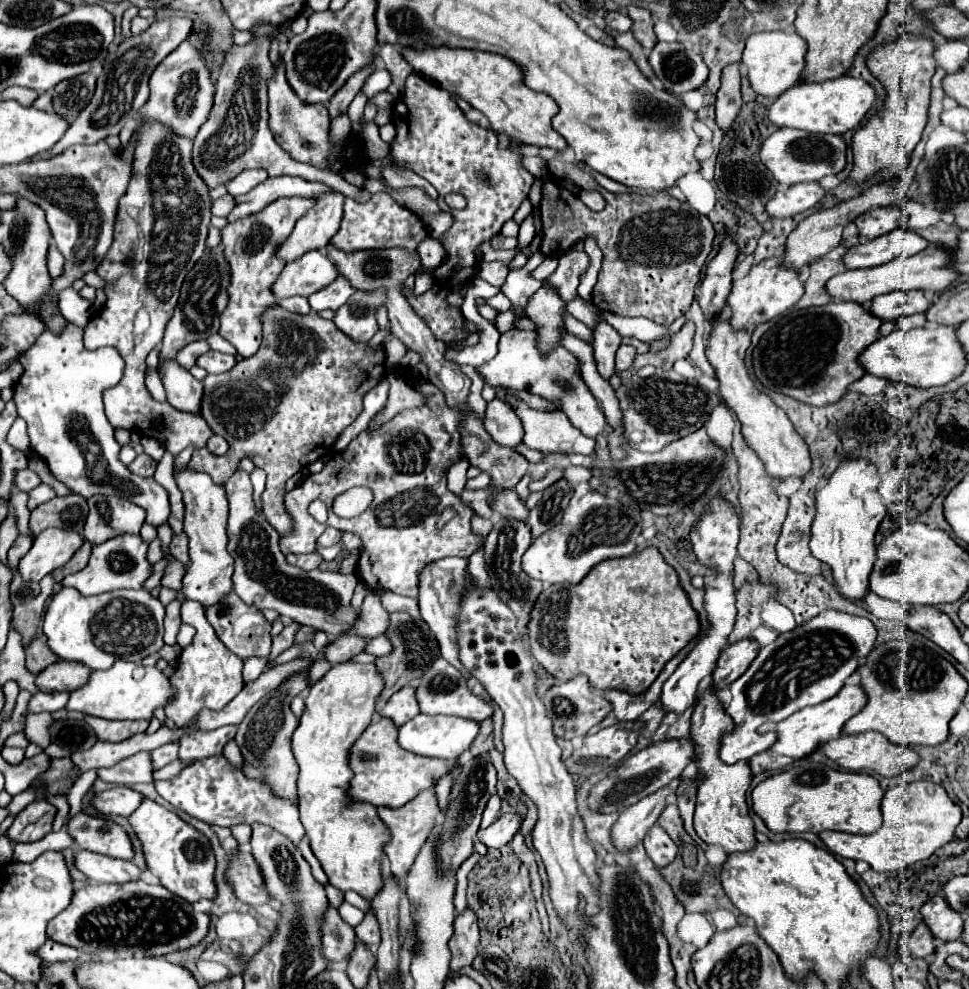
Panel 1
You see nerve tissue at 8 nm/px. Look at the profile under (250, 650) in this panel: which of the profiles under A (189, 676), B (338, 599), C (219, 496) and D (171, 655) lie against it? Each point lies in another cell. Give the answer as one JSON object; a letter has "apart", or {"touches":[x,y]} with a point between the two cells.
{"A":{"touches":[219,637]},"B":{"touches":[246,602]},"C":{"touches":[220,602]},"D":"apart"}

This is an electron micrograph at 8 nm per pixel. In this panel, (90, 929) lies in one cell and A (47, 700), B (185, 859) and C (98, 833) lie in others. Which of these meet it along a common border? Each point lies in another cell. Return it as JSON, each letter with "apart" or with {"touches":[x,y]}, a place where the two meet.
{"A":"apart","B":{"touches":[177,895]},"C":"apart"}

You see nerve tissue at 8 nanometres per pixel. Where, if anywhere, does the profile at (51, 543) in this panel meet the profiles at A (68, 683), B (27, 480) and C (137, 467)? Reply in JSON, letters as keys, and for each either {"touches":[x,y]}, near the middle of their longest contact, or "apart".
{"A":"apart","B":"apart","C":"apart"}

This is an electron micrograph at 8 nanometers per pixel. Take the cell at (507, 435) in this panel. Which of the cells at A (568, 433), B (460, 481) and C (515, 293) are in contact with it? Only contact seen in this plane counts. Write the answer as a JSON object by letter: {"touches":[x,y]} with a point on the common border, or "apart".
{"A":{"touches":[516,413]},"B":"apart","C":"apart"}

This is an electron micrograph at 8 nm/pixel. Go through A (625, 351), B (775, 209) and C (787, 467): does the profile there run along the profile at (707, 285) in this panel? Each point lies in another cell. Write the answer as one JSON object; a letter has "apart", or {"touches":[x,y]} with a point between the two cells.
{"A":"apart","B":"apart","C":{"touches":[712,318]}}

